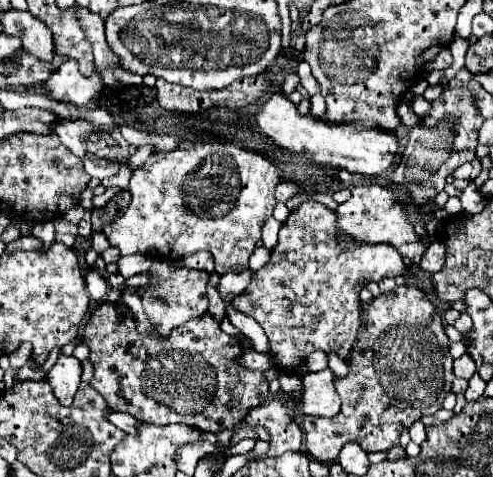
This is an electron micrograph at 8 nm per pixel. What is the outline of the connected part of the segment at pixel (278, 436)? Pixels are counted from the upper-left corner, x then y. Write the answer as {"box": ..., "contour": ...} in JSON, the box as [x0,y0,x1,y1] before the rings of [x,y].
{"box":[244,399,302,457],"contour":[[[272,399],[262,407],[250,409],[244,423],[260,423],[270,429],[270,457],[286,451],[300,451],[302,431],[296,421],[292,421],[290,411],[282,401]]]}

